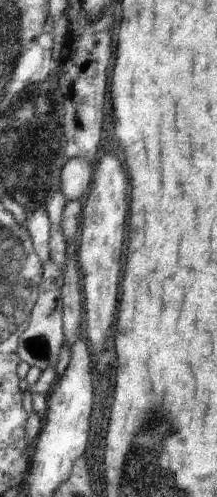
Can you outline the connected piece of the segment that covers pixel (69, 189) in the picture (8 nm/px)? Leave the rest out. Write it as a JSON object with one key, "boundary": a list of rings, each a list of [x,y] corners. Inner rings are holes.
{"boundary":[[[71,158],[62,168],[62,195],[65,202],[83,200],[92,183],[91,164],[83,159]]]}

